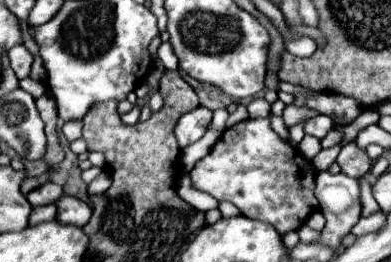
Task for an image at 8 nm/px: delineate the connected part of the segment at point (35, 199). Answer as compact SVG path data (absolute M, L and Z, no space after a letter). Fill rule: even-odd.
M47 181L45 185L41 185L41 187L33 189L31 193L27 193L27 201L33 207L37 207L37 205L49 205L49 203L57 201L61 195L63 195L63 187L57 185L57 183Z

